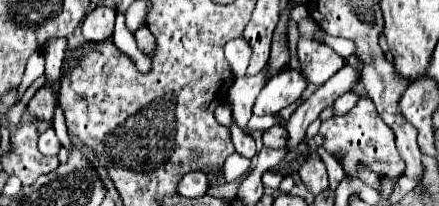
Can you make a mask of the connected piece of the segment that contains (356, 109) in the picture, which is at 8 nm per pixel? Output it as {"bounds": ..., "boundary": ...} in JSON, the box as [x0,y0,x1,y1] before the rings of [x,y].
{"bounds":[308,97,406,177],"boundary":[[[360,97],[358,103],[348,113],[334,115],[328,121],[324,121],[320,125],[318,135],[308,145],[310,149],[316,149],[322,145],[326,151],[330,151],[342,163],[348,177],[356,177],[356,163],[368,165],[380,177],[400,177],[406,167],[406,163],[402,163],[396,151],[394,131],[386,127],[370,97]]]}

